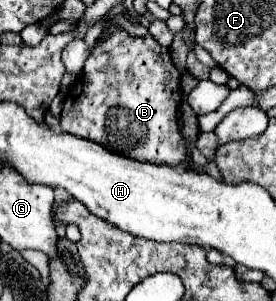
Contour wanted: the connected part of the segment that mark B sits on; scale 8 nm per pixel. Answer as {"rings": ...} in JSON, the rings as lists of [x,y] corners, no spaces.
{"rings":[[[114,28],[112,34],[98,42],[88,56],[82,78],[76,80],[72,90],[68,90],[60,116],[60,130],[66,134],[76,134],[78,138],[92,140],[116,154],[134,158],[138,162],[180,166],[186,160],[186,146],[178,130],[178,104],[180,104],[180,72],[170,60],[170,50],[160,46],[150,34],[136,38]]]}

